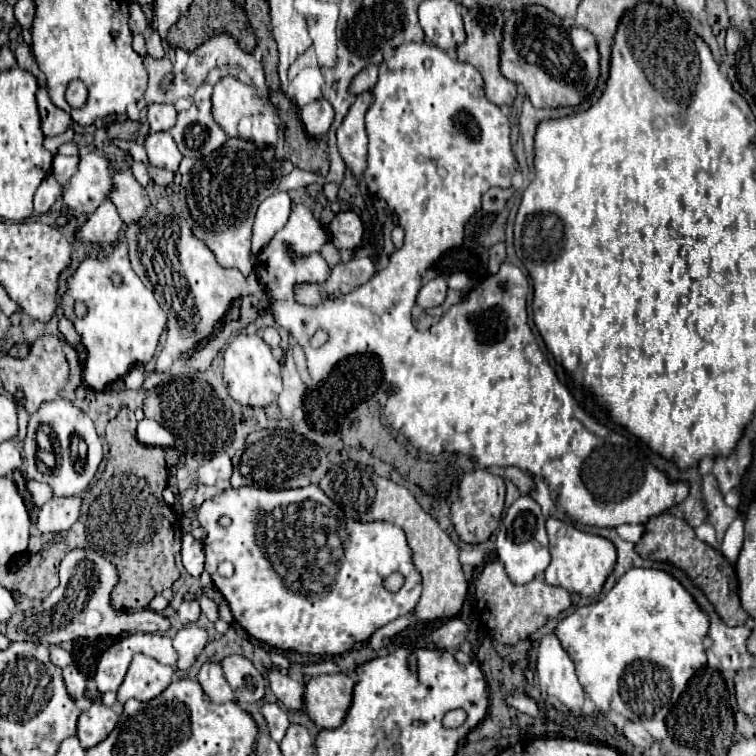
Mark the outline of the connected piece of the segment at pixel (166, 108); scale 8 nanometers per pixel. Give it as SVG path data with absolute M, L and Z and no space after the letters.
M148 105L148 123L152 131L170 131L176 123L174 105Z

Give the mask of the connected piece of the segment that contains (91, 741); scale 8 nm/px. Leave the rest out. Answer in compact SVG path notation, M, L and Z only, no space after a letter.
M92 703L92 707L84 711L78 719L76 737L80 739L84 749L90 749L100 741L104 741L116 723L118 723L118 713L112 707L106 707L102 703Z

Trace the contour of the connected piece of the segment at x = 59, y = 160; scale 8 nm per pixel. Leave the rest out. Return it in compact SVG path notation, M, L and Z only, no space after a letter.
M56 155L56 157L54 157L54 163L52 163L52 175L56 177L56 181L58 181L60 185L66 185L68 179L78 171L78 161L80 161L78 155L74 155L74 157Z

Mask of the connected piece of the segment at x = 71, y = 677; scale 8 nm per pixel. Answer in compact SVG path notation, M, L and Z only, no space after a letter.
M70 665L70 667L66 667L66 669L62 671L62 677L64 677L64 683L66 683L68 695L70 695L74 701L82 699L82 697L84 697L84 691L86 691L86 679L84 679L84 675L82 675L74 665Z

